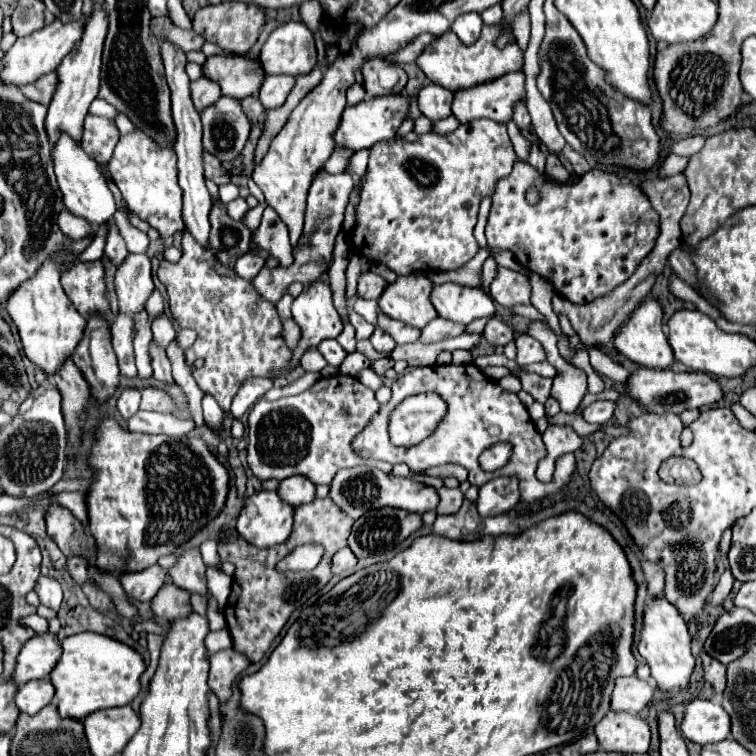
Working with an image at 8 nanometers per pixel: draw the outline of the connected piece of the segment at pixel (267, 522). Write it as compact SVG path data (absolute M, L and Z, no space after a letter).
M260 490L246 498L236 530L258 548L282 544L292 532L292 506L284 504L276 492Z

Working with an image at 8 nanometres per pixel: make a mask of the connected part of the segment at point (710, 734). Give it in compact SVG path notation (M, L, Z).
M696 698L688 702L680 730L692 742L712 744L730 736L730 720L720 704Z

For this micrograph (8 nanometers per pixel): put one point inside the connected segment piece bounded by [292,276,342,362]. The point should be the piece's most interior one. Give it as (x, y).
(313, 310)

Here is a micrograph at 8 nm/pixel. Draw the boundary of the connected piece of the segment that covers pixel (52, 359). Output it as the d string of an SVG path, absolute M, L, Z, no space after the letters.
M58 254L48 256L44 264L36 270L36 274L24 280L6 300L6 310L20 332L24 354L48 374L56 372L60 360L66 360L72 354L76 344L82 340L86 328L86 318L78 314L78 310L68 300L60 284L62 264L74 262L76 258L78 258L76 254L66 254L64 260Z

